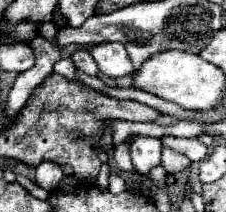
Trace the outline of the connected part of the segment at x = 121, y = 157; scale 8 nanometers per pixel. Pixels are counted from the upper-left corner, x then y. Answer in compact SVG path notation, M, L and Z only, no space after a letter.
M130 135L126 141L122 141L116 151L114 151L114 159L116 159L116 165L126 172L134 172L132 161L130 161L130 153L128 153L128 141L132 139L134 135Z

